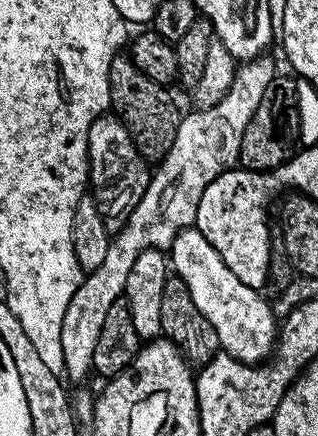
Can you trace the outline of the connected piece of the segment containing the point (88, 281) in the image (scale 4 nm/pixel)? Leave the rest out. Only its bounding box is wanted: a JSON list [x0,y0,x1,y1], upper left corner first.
[61,56,274,383]

